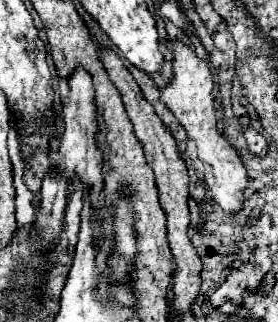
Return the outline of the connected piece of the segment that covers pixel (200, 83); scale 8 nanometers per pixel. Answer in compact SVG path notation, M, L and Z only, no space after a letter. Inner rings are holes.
M171 41L175 45L175 59L173 59L173 81L161 91L161 101L169 107L169 111L177 117L177 121L185 127L187 137L197 145L197 157L203 163L203 181L213 197L213 201L225 213L237 213L243 209L245 201L245 187L247 187L247 171L237 149L223 137L217 115L215 115L215 101L213 101L213 75L209 65L201 61L193 49L183 45L181 41Z

